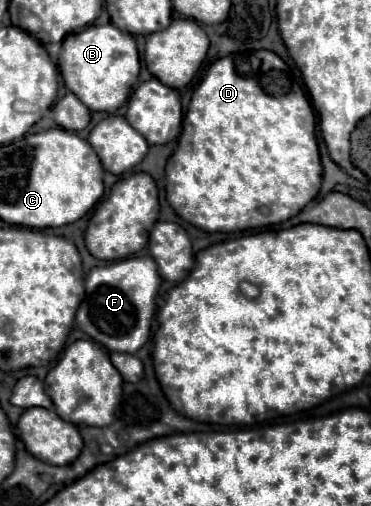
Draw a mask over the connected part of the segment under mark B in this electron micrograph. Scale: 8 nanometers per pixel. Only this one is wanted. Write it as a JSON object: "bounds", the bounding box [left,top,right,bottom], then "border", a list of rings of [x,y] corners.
{"bounds":[59,24,140,112],"border":[[[105,24],[105,26],[87,26],[79,32],[69,34],[62,42],[61,54],[59,54],[59,70],[61,76],[65,80],[65,86],[77,94],[77,98],[93,112],[115,112],[119,106],[125,104],[125,100],[129,98],[133,86],[137,84],[137,78],[140,73],[140,60],[137,50],[137,44],[133,40],[131,34],[121,32],[117,26],[113,24]]]}

